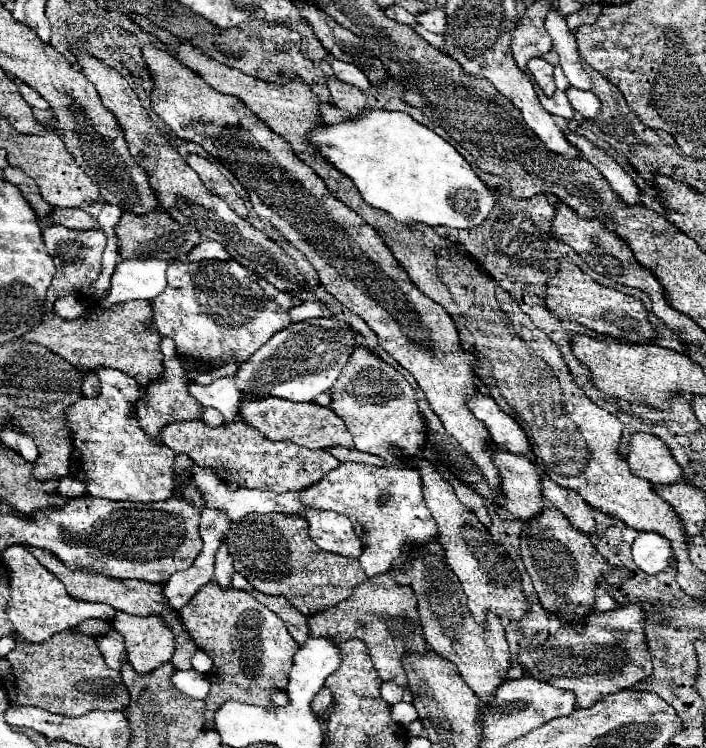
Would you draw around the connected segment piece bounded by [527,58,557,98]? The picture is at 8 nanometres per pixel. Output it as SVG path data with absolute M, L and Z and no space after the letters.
M531 58L529 60L529 70L533 74L533 80L541 86L541 90L551 98L555 94L555 82L553 82L553 66L543 60L543 58Z

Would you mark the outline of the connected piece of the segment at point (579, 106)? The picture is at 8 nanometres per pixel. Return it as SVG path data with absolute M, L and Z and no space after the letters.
M569 88L565 94L567 94L571 106L577 112L581 112L585 118L589 118L589 120L599 118L599 114L601 114L601 100L599 100L599 96L591 94L587 90L577 90L577 88Z

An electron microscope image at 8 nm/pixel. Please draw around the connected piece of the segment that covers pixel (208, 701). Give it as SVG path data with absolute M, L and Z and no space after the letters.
M209 582L179 610L179 620L199 650L213 660L213 668L207 674L211 690L205 698L203 720L207 730L213 730L213 716L227 700L275 708L271 694L273 690L285 692L287 674L299 650L299 644L289 636L283 620L275 612L259 604L249 592L235 588L221 590L217 584Z

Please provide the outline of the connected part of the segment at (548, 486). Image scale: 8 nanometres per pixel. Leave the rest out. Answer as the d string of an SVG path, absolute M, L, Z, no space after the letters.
M543 474L543 496L547 504L555 506L567 520L571 522L573 528L579 532L585 532L587 536L595 536L595 518L593 518L593 508L587 506L587 502L575 494L573 490L567 490L553 482L547 474Z

